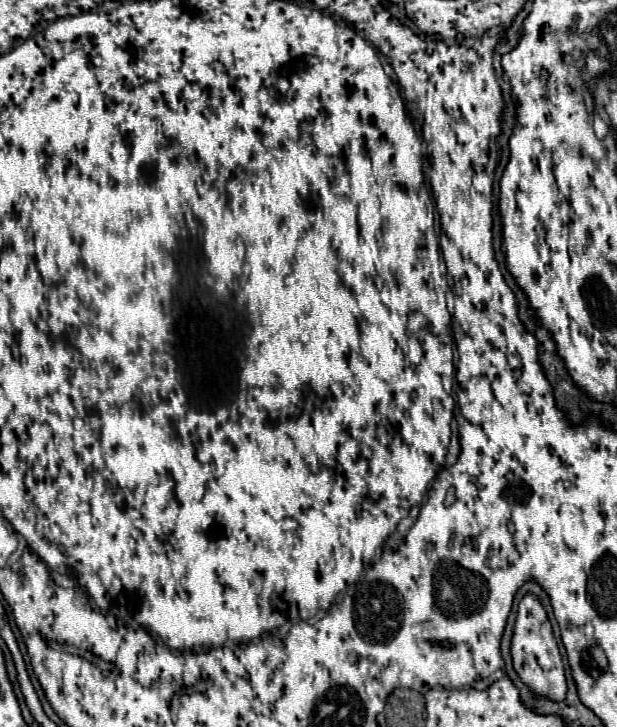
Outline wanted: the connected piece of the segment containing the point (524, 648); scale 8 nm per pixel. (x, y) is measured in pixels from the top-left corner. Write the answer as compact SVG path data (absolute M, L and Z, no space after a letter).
M525 594L523 600L519 602L515 632L511 640L511 654L513 654L513 668L535 694L547 696L551 700L565 700L567 682L565 682L563 660L559 654L547 612L535 594Z

